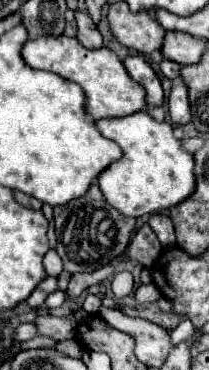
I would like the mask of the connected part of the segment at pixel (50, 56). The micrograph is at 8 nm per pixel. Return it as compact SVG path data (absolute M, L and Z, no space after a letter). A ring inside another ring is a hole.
M59 35L55 39L35 39L23 45L23 59L33 69L51 71L67 81L81 85L87 95L87 113L91 119L107 119L107 117L127 117L147 109L145 87L133 79L129 79L119 57L109 49L87 49L77 39L69 39Z

